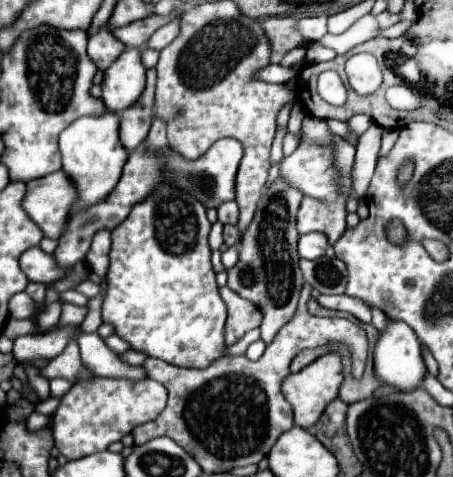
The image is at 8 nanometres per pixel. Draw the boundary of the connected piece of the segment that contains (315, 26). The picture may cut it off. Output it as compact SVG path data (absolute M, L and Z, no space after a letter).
M318 15L318 17L306 17L306 19L298 19L296 21L296 31L306 37L306 39L322 39L326 35L326 15Z

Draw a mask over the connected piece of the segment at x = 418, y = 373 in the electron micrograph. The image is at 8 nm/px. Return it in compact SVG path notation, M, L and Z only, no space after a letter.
M388 319L386 329L380 331L380 337L376 341L376 347L374 347L372 355L374 355L374 375L376 375L376 379L382 385L394 387L400 393L416 391L422 385L422 381L428 373L428 369L424 365L424 359L420 355L420 341L418 341L416 333L412 331L412 327L408 327L406 323L398 323L396 319Z

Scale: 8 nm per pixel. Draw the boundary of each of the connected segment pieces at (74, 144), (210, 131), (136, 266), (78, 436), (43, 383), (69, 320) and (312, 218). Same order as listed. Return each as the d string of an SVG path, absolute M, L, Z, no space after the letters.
M108 111L102 117L80 117L60 133L62 171L76 187L76 203L70 207L70 215L92 207L94 203L102 203L114 189L114 183L118 183L128 159L128 153L118 139L118 125L118 115Z
M232 1L220 3L204 3L188 9L180 17L180 35L160 51L158 83L156 83L156 109L162 119L168 121L168 143L186 159L196 159L208 151L208 147L222 139L234 137L244 147L242 169L236 177L236 203L240 205L240 221L238 229L244 231L254 217L256 203L260 199L260 191L266 183L270 169L270 145L276 131L276 115L280 107L296 99L296 91L288 89L285 84L260 83L252 79L252 73L270 63L270 47L266 45L260 25L248 17L244 17Z
M160 187L158 191L154 191L154 195L150 195L144 203L138 203L128 219L124 223L120 223L114 231L112 231L112 247L110 247L110 269L108 269L108 291L106 291L106 299L102 303L102 321L110 323L116 327L116 335L120 335L122 339L126 339L132 349L138 351L146 351L150 357L158 357L164 359L172 365L178 367L208 367L212 361L222 357L222 349L224 349L224 321L226 321L226 305L222 303L220 295L218 295L218 285L216 285L216 273L212 269L210 263L210 247L208 247L208 233L210 233L212 223L206 217L206 207L202 203L198 203L196 199L192 199L188 193L174 189L174 187Z
M82 379L60 399L54 413L54 445L66 459L80 459L104 451L110 443L120 441L126 433L130 433L136 425L156 419L166 407L166 395L166 387L154 379Z
M26 366L25 371L28 380L42 400L47 400L50 397L49 381L39 374L39 369L33 366Z
M66 303L66 305L62 305L62 317L60 317L58 325L54 329L50 329L50 331L70 327L70 325L76 327L76 325L80 325L84 321L84 315L86 315L86 307L76 307L76 305Z
M338 197L336 201L318 201L318 199L302 199L298 211L298 231L300 233L326 233L328 243L334 245L342 231L346 231L346 199Z

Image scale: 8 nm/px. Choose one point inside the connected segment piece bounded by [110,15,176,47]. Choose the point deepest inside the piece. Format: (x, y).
(136, 34)

